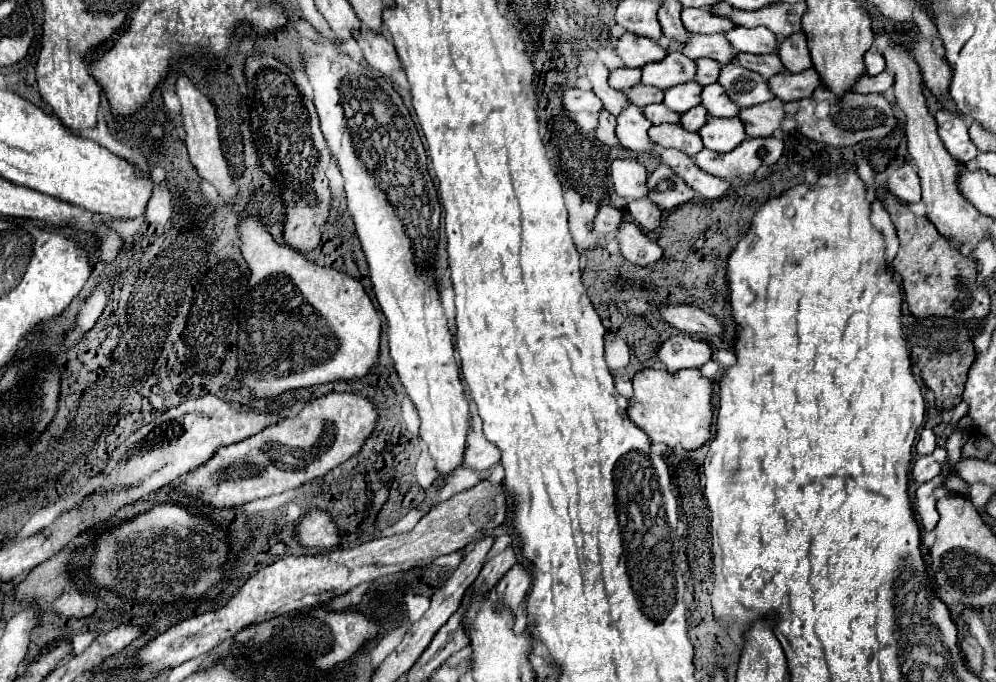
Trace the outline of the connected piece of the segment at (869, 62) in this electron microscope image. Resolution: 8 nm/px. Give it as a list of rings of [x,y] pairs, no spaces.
[[[870,47],[868,53],[864,55],[864,65],[866,65],[866,73],[868,75],[878,75],[884,71],[884,57],[876,51],[876,47]]]

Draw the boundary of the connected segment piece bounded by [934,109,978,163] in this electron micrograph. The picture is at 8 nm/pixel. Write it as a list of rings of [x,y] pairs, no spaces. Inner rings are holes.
[[[942,109],[934,115],[934,119],[938,123],[938,135],[952,157],[956,157],[962,163],[968,163],[978,155],[978,149],[968,135],[968,125],[962,117]]]

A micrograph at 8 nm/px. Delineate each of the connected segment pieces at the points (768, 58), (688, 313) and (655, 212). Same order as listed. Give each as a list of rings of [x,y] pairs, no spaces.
[[[736,53],[734,55],[734,61],[736,65],[742,65],[750,71],[756,71],[760,73],[764,79],[780,73],[784,67],[780,65],[780,61],[776,61],[776,55],[750,55],[750,53]]]
[[[654,305],[658,315],[672,327],[688,335],[720,335],[722,325],[694,305]]]
[[[646,197],[644,199],[636,199],[636,201],[630,201],[626,205],[626,213],[630,215],[630,219],[642,227],[644,231],[654,231],[658,229],[658,221],[660,221],[660,209],[656,205],[652,205],[652,201],[648,201]]]

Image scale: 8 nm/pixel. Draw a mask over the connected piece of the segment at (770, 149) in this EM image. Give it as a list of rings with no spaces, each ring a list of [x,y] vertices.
[[[760,137],[760,139],[744,139],[730,153],[712,153],[702,149],[692,159],[694,163],[716,177],[732,179],[738,173],[752,175],[760,165],[772,165],[780,159],[784,149],[782,139],[778,137]]]

